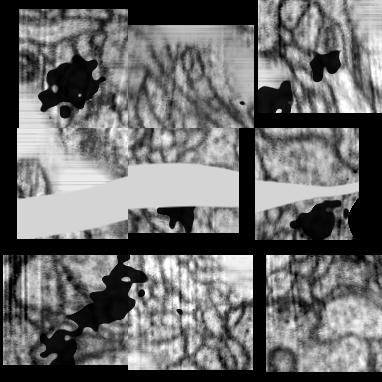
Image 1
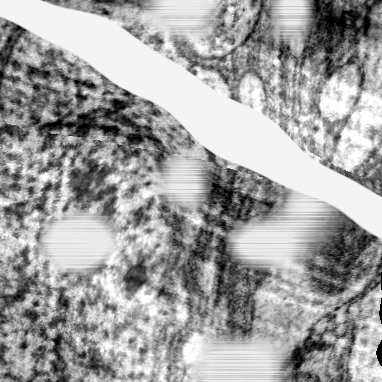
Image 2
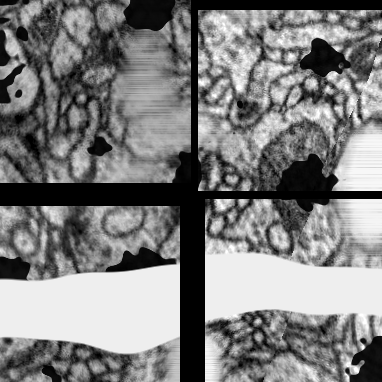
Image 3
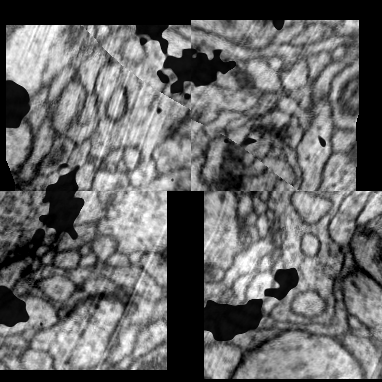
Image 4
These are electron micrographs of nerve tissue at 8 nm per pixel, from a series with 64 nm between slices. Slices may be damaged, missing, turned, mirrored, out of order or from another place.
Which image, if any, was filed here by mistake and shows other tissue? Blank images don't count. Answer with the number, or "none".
2

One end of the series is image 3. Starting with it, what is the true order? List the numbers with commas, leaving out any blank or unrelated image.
3, 1, 4

